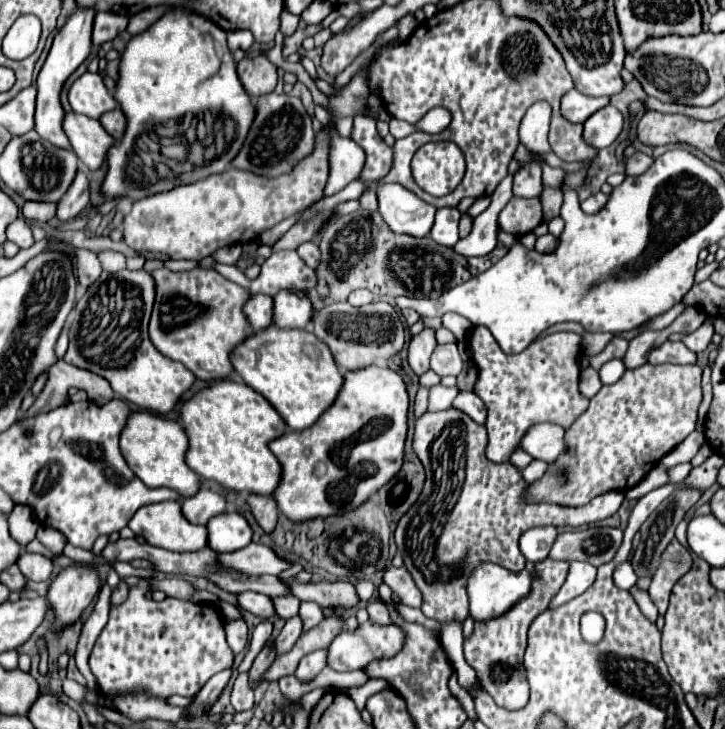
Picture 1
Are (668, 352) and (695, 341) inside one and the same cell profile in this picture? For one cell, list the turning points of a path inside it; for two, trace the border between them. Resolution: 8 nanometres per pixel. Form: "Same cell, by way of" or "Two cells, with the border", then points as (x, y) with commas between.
Two cells, with the border (672, 338), (675, 341), (682, 341), (691, 351), (694, 351), (697, 354)

